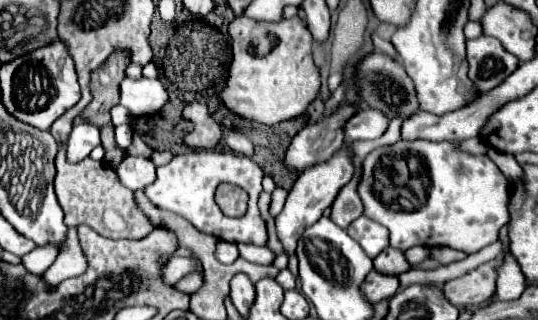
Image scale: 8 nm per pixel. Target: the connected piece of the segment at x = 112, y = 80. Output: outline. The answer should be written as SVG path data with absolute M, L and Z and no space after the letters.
M114 51L98 69L90 75L90 91L92 101L82 111L82 119L98 125L102 147L106 151L104 161L110 165L118 165L126 157L126 151L120 149L114 141L114 125L110 121L110 109L118 103L118 85L124 77L126 67L130 65L130 53Z

